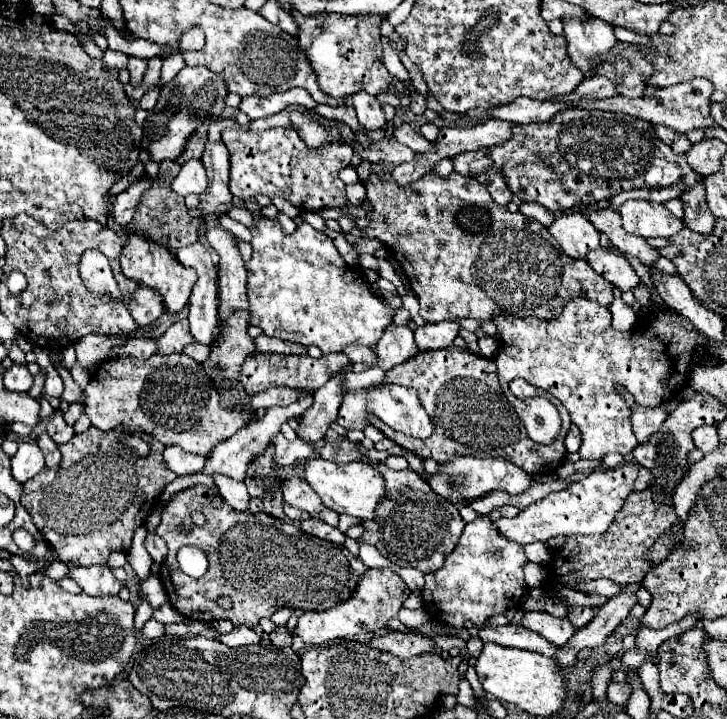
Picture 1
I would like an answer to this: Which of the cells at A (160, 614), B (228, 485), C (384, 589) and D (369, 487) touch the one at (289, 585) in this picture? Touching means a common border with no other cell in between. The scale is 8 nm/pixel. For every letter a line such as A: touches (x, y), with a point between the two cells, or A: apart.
A: touches (176, 610)
B: touches (231, 506)
C: touches (342, 600)
D: apart

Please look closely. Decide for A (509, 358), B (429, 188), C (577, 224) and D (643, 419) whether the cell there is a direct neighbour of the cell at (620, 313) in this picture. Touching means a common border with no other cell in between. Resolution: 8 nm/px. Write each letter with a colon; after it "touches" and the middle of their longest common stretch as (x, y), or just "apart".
A: touches (617, 329)
B: touches (613, 297)
C: apart
D: apart

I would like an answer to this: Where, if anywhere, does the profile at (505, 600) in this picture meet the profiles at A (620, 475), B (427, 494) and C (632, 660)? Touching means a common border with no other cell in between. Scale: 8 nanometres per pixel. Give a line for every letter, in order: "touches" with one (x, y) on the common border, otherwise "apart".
A: touches (504, 535)
B: touches (450, 552)
C: apart

